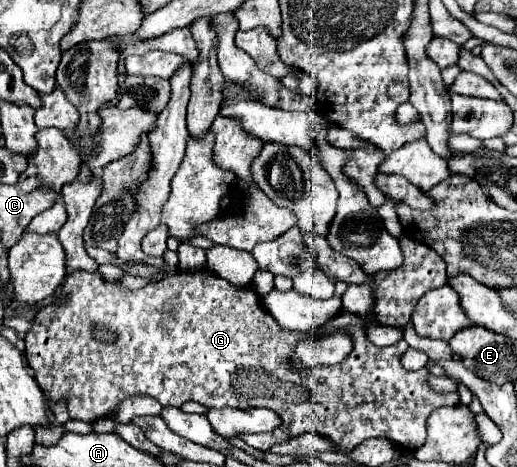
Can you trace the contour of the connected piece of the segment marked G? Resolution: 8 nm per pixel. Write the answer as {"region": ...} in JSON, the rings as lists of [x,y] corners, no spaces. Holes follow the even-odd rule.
{"region":[[[399,235],[399,245],[401,245],[401,251],[403,251],[403,263],[393,269],[393,271],[379,271],[377,275],[373,275],[373,297],[375,297],[375,305],[371,309],[369,315],[361,317],[361,315],[355,315],[355,313],[349,313],[347,309],[341,309],[339,315],[335,315],[333,319],[329,319],[329,325],[333,325],[333,329],[337,327],[345,327],[349,329],[349,333],[353,335],[353,343],[357,343],[357,347],[353,349],[353,355],[349,355],[349,359],[343,359],[341,363],[337,365],[331,365],[331,367],[321,367],[321,369],[307,369],[307,367],[301,367],[301,363],[293,363],[291,355],[293,355],[293,347],[297,341],[301,341],[301,335],[297,331],[289,331],[289,329],[283,329],[279,327],[279,323],[265,311],[263,303],[261,303],[261,297],[257,295],[255,287],[253,285],[245,285],[245,287],[235,287],[231,285],[229,281],[221,279],[219,275],[215,275],[213,271],[209,269],[199,269],[199,271],[179,271],[179,273],[173,273],[173,275],[165,275],[163,279],[155,279],[151,281],[149,285],[141,287],[141,289],[125,289],[121,285],[121,281],[105,281],[99,271],[95,273],[89,273],[89,271],[75,271],[71,273],[65,283],[63,283],[63,291],[67,293],[67,301],[63,305],[47,305],[43,309],[39,309],[39,313],[35,315],[33,319],[33,325],[25,337],[25,357],[27,357],[27,363],[33,371],[33,377],[37,381],[37,385],[43,389],[45,397],[51,401],[51,403],[57,403],[61,399],[67,399],[67,407],[69,407],[69,415],[71,419],[83,419],[87,423],[93,423],[101,417],[107,417],[109,413],[115,411],[117,403],[123,401],[125,397],[129,395],[151,395],[155,397],[163,407],[181,407],[185,401],[197,401],[201,405],[205,405],[207,409],[225,409],[225,407],[233,407],[233,409],[249,409],[249,407],[267,407],[271,411],[275,411],[277,415],[281,415],[283,423],[279,429],[271,431],[271,433],[257,433],[257,435],[239,435],[249,447],[253,449],[259,449],[259,451],[269,451],[273,445],[277,443],[283,443],[283,441],[289,441],[293,437],[299,437],[307,431],[315,431],[319,435],[323,435],[325,439],[329,439],[335,447],[339,447],[341,451],[353,451],[357,445],[361,445],[365,439],[387,439],[403,449],[417,449],[419,445],[425,443],[425,421],[427,417],[437,409],[437,407],[445,407],[445,405],[457,405],[459,403],[459,393],[437,393],[431,389],[429,385],[429,369],[423,367],[419,371],[407,371],[403,365],[401,365],[401,355],[407,351],[407,343],[405,341],[399,341],[391,347],[375,347],[369,339],[367,339],[367,333],[365,329],[353,329],[353,327],[347,327],[347,325],[365,325],[365,321],[375,321],[379,325],[385,325],[385,327],[403,327],[409,319],[411,319],[411,313],[413,313],[413,307],[417,305],[417,297],[421,297],[425,291],[431,291],[431,289],[437,289],[441,285],[447,283],[447,273],[445,273],[445,261],[429,247],[425,247],[423,243],[407,237],[407,235]],[[93,327],[103,327],[103,329],[111,329],[113,333],[117,333],[117,341],[113,343],[101,343],[101,341],[95,341],[91,337],[91,329]]]}

